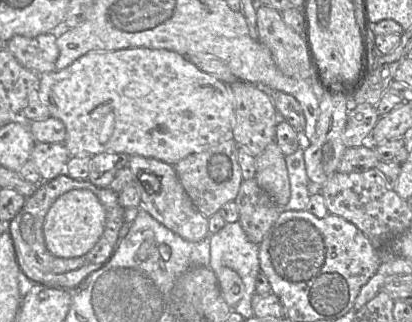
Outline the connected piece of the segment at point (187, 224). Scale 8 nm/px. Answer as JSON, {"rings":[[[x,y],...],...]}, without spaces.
{"rings":[[[131,155],[128,168],[133,175],[133,184],[140,194],[139,207],[143,207],[155,220],[184,240],[199,242],[209,237],[208,218],[193,205],[178,179],[174,166],[158,159]]]}

